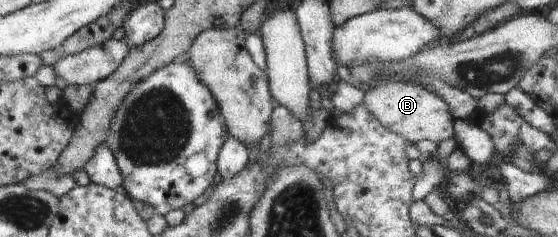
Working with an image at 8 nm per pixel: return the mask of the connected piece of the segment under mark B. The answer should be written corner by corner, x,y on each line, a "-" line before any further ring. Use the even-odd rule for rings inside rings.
381,79
378,85
372,83
371,89
364,96
362,104
380,124
390,128
392,132
402,136
408,142
417,143
420,140
432,140
436,144
455,137
455,118
450,114
444,100
421,84
414,84
403,79

